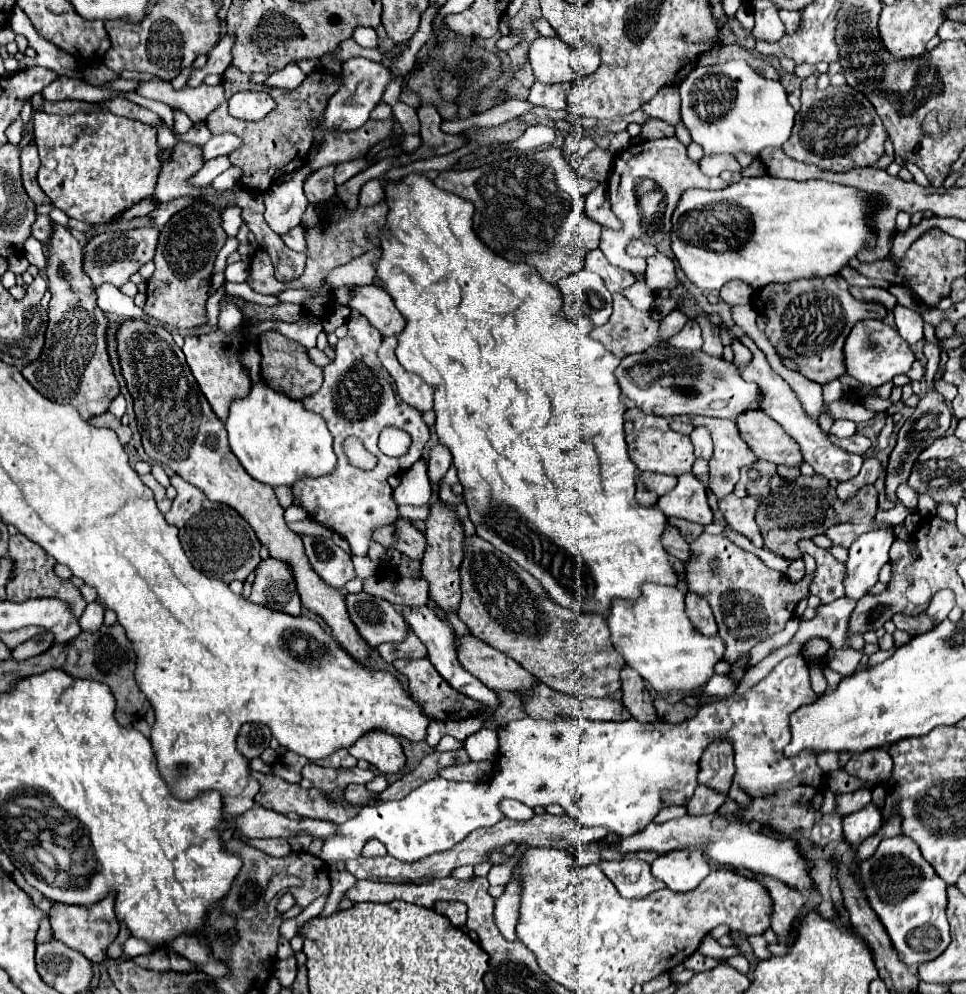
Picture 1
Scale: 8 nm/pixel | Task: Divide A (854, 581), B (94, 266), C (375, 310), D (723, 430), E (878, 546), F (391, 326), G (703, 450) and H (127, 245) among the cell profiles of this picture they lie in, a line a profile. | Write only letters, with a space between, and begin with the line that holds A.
A E
B H
C F
D
G

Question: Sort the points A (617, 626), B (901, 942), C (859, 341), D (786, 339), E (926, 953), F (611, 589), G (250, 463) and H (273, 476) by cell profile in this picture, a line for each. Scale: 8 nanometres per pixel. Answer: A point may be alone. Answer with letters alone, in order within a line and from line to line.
A
B E
C
D
F
G H

